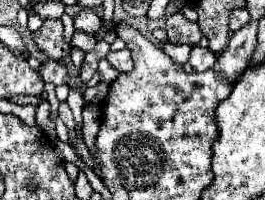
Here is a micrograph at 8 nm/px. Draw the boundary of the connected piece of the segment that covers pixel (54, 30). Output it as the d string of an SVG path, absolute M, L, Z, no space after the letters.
M47 19L43 27L35 33L35 43L37 47L49 57L49 59L63 59L69 53L69 45L63 41L63 23Z

